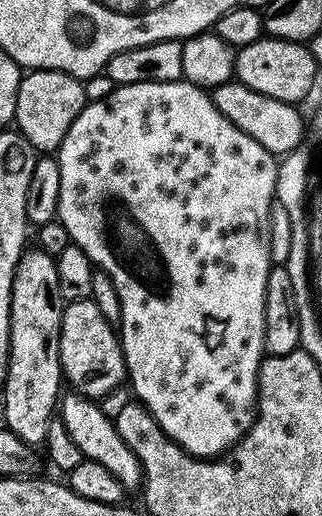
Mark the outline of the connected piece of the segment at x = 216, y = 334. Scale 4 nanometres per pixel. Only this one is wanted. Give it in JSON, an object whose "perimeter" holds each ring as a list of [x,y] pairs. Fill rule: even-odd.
{"perimeter":[[[181,79],[176,82],[136,82],[119,84],[106,98],[89,101],[85,110],[72,122],[72,130],[64,134],[64,142],[56,149],[60,168],[59,206],[56,220],[63,224],[70,243],[80,246],[97,271],[112,278],[120,298],[122,323],[120,339],[126,359],[129,387],[137,403],[144,405],[156,422],[191,456],[217,458],[230,451],[254,424],[258,415],[258,371],[266,352],[264,342],[264,294],[268,290],[271,270],[268,218],[276,202],[274,191],[280,177],[279,161],[260,142],[248,138],[244,130],[232,126],[220,110],[216,110],[211,93]]]}

